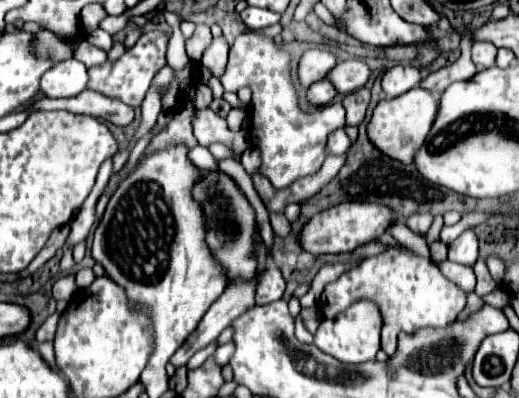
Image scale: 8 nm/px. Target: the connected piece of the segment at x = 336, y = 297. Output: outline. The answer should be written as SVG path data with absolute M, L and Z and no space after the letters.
M388 247L386 251L364 259L358 267L342 273L336 281L328 283L320 297L320 311L326 319L342 313L352 301L374 301L384 317L382 325L382 351L392 355L400 331L414 333L422 327L446 327L466 307L466 293L446 279L432 259L420 257L408 247Z

